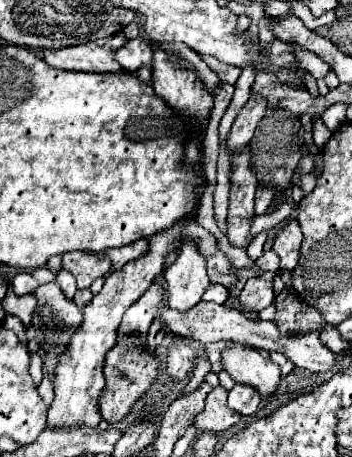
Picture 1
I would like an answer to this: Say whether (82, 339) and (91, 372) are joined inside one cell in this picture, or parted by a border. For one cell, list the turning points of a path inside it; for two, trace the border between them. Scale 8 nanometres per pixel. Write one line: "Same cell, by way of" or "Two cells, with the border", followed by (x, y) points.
Same cell, by way of (77, 354)

